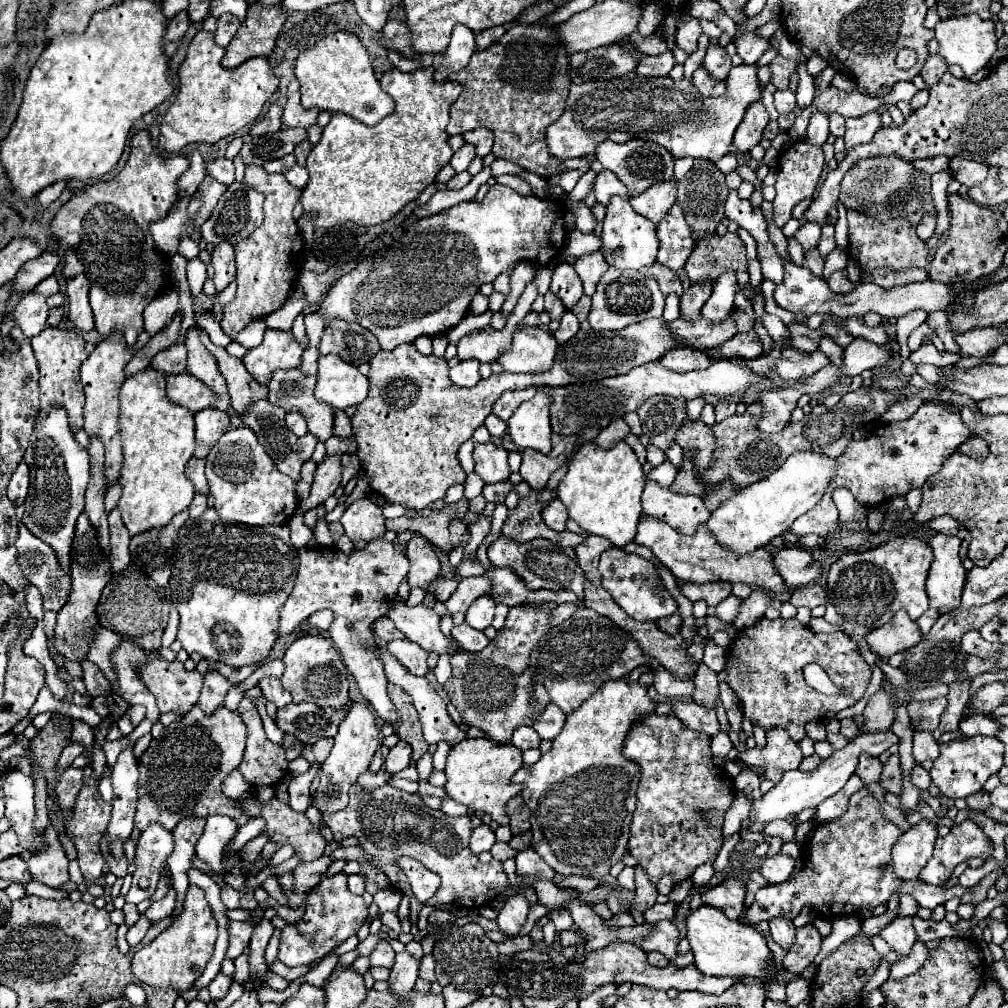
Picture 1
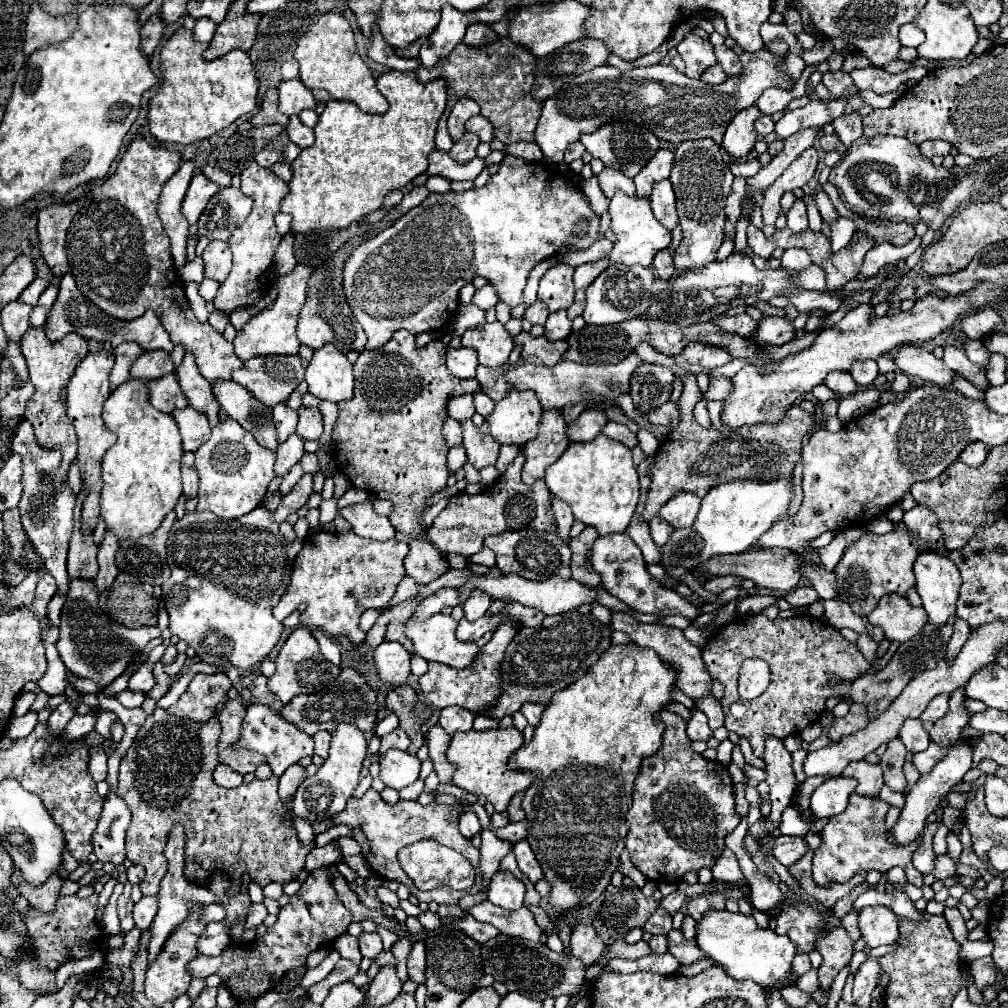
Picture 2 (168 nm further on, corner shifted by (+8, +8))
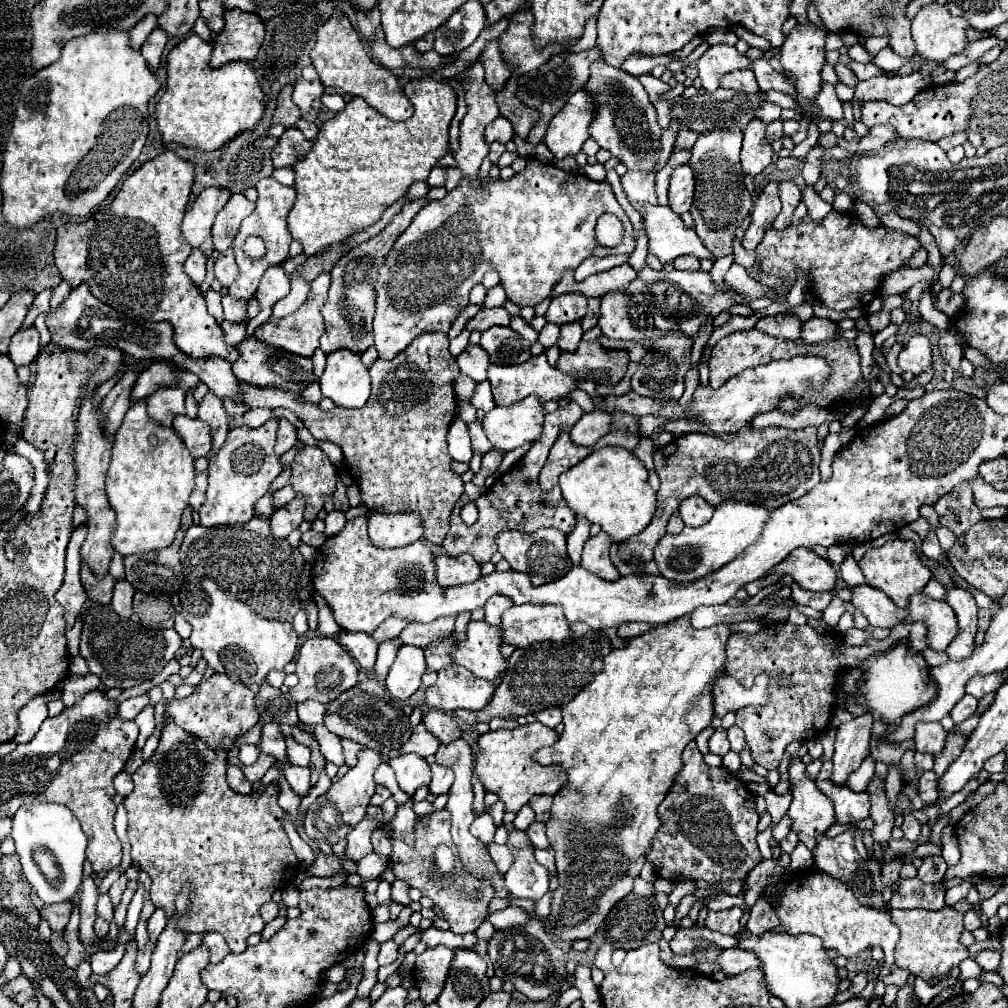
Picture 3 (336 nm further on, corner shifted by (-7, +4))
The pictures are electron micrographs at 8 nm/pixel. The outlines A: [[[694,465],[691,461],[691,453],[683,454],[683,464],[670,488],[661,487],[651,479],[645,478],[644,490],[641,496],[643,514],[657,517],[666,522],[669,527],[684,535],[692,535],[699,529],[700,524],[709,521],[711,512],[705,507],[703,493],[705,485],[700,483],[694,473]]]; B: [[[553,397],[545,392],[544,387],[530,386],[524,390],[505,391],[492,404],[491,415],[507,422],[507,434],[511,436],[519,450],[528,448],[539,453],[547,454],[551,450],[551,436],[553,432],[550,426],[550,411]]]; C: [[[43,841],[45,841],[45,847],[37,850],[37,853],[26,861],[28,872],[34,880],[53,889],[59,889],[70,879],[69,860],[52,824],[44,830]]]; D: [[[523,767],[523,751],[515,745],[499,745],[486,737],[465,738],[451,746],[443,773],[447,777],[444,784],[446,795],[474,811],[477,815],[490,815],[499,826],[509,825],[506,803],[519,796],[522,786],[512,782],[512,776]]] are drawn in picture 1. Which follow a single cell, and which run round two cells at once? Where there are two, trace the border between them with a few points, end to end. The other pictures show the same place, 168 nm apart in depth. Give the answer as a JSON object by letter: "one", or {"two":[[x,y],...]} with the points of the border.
{"A":{"two":[[669,488],[682,494],[698,494],[702,498]]},"B":{"two":[[538,387],[528,399],[525,399],[513,411],[507,421]]},"C":"one","D":"one"}

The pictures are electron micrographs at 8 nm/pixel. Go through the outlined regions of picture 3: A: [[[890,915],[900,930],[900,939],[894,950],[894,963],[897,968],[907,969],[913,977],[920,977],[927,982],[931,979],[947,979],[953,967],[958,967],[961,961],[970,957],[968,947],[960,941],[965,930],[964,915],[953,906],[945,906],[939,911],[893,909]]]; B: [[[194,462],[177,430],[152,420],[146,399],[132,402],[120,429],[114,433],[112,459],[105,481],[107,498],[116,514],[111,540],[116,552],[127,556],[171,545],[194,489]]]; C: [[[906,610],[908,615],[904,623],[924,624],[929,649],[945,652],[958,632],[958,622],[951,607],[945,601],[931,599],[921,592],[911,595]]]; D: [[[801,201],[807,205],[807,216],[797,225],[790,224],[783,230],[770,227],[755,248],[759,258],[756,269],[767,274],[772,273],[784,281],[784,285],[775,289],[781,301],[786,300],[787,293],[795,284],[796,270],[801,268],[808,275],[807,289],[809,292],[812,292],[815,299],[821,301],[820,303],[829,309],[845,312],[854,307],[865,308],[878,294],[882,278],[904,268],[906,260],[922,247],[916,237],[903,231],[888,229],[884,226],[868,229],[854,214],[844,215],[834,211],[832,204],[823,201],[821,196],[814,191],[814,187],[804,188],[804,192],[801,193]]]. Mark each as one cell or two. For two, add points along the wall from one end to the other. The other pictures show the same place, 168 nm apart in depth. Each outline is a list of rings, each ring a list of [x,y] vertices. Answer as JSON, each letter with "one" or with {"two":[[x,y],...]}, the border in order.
{"A":"one","B":"one","C":"one","D":{"two":[[832,210],[820,221],[814,221],[807,216]]}}

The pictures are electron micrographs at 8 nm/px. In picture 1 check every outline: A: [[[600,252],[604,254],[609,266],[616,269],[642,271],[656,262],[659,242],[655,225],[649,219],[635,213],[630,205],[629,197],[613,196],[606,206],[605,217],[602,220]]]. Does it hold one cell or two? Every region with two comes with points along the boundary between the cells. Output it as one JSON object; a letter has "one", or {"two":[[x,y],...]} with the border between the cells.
{"A":"one"}

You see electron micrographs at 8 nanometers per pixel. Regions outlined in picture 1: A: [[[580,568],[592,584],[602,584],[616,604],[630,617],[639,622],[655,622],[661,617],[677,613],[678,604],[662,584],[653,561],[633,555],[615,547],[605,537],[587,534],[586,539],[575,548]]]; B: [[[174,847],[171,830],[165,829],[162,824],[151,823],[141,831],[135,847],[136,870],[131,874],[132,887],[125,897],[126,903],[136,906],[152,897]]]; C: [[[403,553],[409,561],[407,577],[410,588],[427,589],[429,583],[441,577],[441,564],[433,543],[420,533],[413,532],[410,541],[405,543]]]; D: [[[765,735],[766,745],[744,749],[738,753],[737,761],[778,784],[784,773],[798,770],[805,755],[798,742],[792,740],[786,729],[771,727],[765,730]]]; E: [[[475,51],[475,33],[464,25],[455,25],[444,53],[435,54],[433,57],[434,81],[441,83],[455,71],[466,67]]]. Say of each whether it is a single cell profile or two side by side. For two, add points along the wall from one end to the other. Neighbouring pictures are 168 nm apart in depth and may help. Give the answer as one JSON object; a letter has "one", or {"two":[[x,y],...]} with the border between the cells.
{"A":{"two":[[612,546],[598,560],[597,569],[601,583]]},"B":"one","C":"one","D":"one","E":"one"}

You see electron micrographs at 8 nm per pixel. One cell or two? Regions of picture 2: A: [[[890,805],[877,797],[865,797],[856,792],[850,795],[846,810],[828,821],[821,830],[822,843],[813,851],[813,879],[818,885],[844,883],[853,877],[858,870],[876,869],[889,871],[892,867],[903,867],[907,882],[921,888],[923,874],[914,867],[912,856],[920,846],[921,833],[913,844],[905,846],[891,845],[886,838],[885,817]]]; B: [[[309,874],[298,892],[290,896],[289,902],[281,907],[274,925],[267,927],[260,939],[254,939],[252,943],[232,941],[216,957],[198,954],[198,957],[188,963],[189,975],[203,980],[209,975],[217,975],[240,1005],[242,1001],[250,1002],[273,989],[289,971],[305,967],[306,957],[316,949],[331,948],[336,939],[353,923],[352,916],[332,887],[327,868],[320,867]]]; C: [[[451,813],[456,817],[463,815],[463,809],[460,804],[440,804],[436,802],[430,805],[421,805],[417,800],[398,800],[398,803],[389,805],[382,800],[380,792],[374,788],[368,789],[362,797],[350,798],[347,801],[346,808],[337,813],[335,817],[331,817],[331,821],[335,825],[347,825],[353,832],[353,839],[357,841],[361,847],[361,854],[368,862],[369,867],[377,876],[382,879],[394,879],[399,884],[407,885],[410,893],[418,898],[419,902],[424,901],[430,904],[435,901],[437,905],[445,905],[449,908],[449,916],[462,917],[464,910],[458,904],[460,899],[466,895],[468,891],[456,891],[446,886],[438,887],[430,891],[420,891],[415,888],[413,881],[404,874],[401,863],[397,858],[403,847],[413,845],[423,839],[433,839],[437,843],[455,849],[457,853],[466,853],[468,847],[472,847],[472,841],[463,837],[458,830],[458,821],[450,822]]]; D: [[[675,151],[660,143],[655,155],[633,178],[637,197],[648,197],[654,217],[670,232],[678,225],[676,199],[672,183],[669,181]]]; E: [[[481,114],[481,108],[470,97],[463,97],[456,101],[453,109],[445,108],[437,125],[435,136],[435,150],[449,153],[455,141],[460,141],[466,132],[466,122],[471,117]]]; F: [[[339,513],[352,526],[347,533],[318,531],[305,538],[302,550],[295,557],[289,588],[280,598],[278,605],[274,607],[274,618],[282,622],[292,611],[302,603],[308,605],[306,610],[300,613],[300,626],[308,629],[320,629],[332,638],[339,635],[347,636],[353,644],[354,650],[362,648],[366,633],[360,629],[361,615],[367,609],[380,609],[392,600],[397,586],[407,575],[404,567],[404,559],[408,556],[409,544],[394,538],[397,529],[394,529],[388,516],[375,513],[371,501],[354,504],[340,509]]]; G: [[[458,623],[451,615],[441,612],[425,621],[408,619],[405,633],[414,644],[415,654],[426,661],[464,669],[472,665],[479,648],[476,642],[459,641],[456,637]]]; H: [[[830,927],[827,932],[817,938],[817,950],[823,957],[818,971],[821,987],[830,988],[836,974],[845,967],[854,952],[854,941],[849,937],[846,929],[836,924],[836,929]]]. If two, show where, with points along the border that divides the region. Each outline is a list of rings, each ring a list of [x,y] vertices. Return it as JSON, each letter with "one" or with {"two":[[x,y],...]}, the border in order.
{"A":"one","B":"one","C":"one","D":{"two":[[667,179],[659,180],[651,189],[649,197]]},"E":{"two":[[451,110],[446,121],[446,129],[454,141]]},"F":{"two":[[350,530],[360,536],[376,540],[393,538]]},"G":"one","H":"one"}

